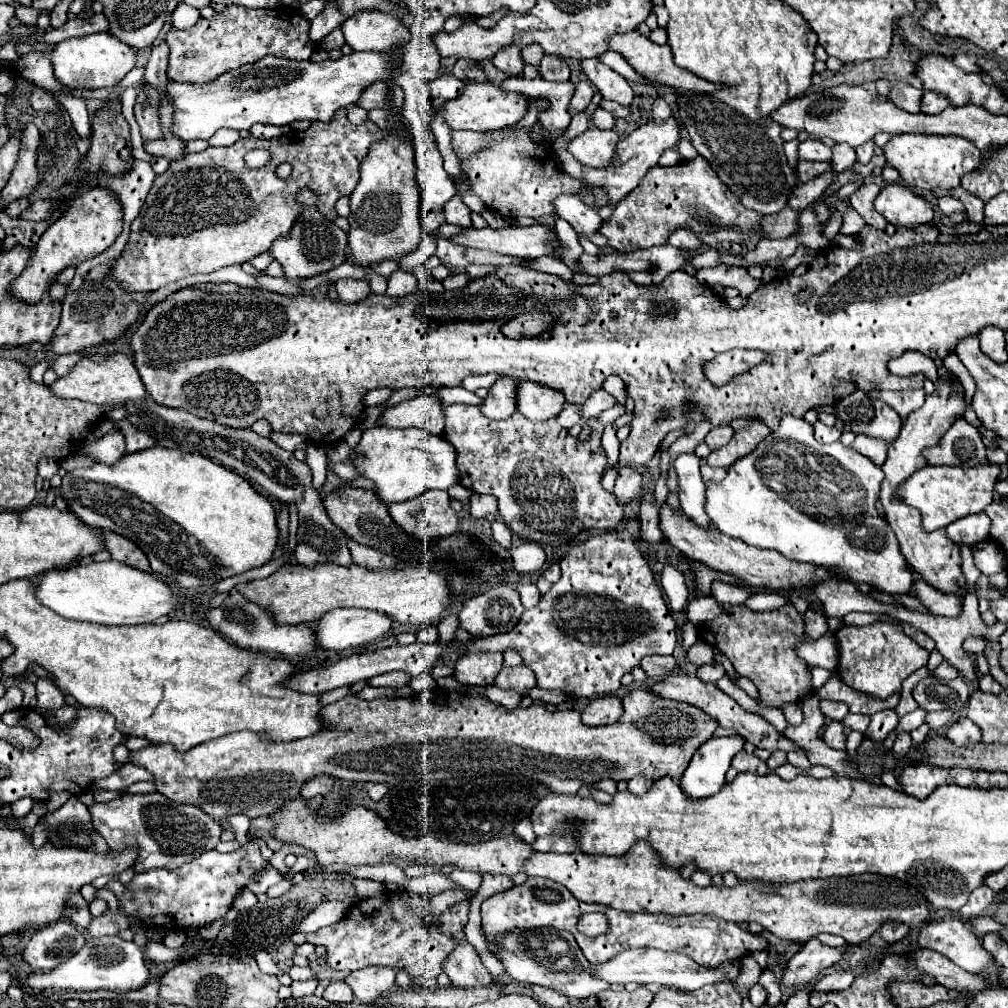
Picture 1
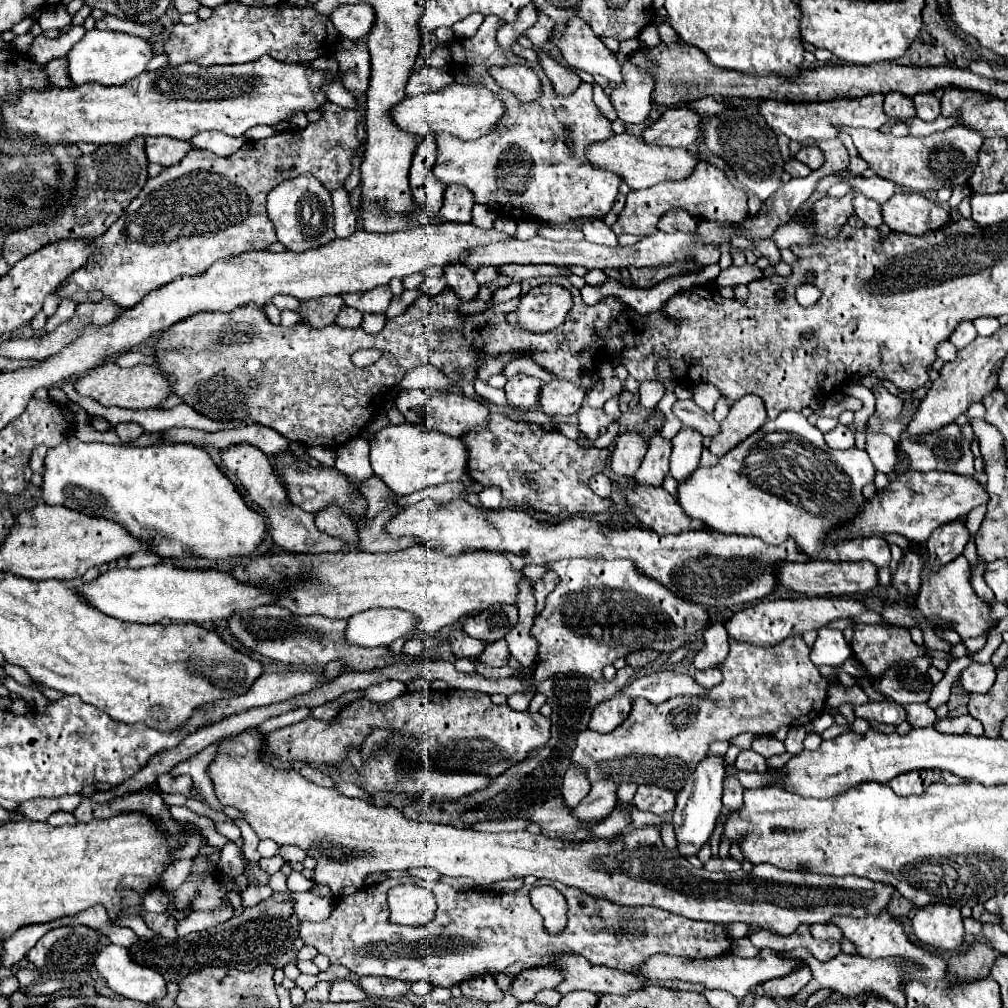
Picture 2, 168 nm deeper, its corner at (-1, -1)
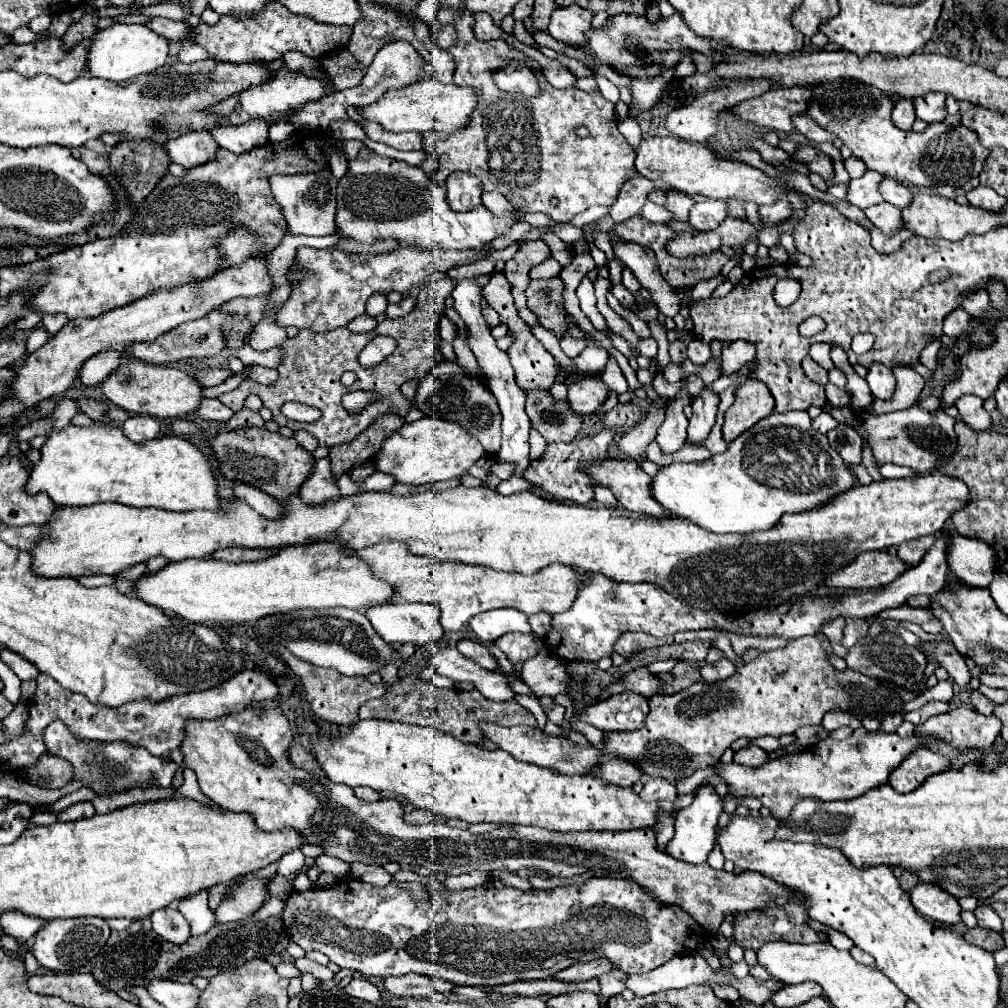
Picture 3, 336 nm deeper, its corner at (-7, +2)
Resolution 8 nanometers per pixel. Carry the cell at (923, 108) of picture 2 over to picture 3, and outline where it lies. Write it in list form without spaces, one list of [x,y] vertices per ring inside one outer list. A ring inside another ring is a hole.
[[[924,94],[924,96],[918,96],[918,98],[912,98],[912,104],[914,104],[914,110],[916,110],[916,118],[924,120],[926,124],[932,124],[932,122],[944,122],[944,118],[948,116],[946,112],[946,96],[944,94]]]

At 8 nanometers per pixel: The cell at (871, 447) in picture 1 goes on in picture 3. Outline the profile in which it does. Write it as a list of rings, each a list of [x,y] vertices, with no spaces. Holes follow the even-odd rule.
[[[884,464],[880,466],[880,474],[884,478],[908,478],[908,476],[916,476],[918,472],[906,466],[896,466],[896,464]]]

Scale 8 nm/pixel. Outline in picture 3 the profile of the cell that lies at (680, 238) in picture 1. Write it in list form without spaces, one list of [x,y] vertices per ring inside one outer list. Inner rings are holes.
[[[668,188],[668,198],[666,198],[666,208],[670,210],[670,212],[674,212],[674,216],[676,216],[676,220],[688,220],[688,210],[692,208],[692,204],[696,202],[696,198],[692,198],[692,196],[688,196],[688,194],[684,194],[684,192],[680,192],[680,190],[672,190],[672,188]]]

